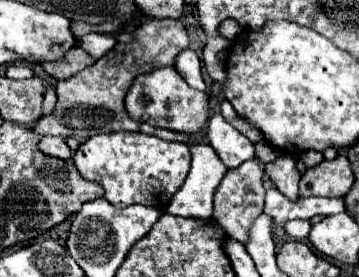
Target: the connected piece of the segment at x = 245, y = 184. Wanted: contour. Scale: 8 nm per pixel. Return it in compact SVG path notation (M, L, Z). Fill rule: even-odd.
M258 160L244 162L242 166L228 170L222 184L218 186L216 198L214 198L214 220L226 230L226 234L232 240L238 240L240 244L248 242L248 230L252 228L254 220L262 214L264 208L264 196L266 190L262 186L262 170L258 166Z

